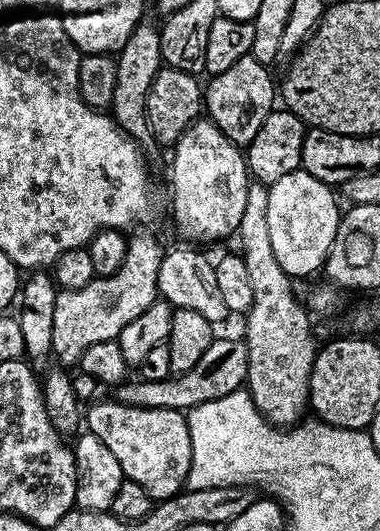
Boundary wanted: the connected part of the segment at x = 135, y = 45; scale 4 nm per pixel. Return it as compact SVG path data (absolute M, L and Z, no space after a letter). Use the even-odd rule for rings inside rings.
M150 19L140 21L135 26L135 30L131 32L131 38L117 53L117 91L113 91L110 112L113 114L115 122L143 147L147 147L147 144L150 146L153 141L147 126L149 87L153 87L153 79L157 75L157 71L164 68L159 31L160 26L154 25Z

